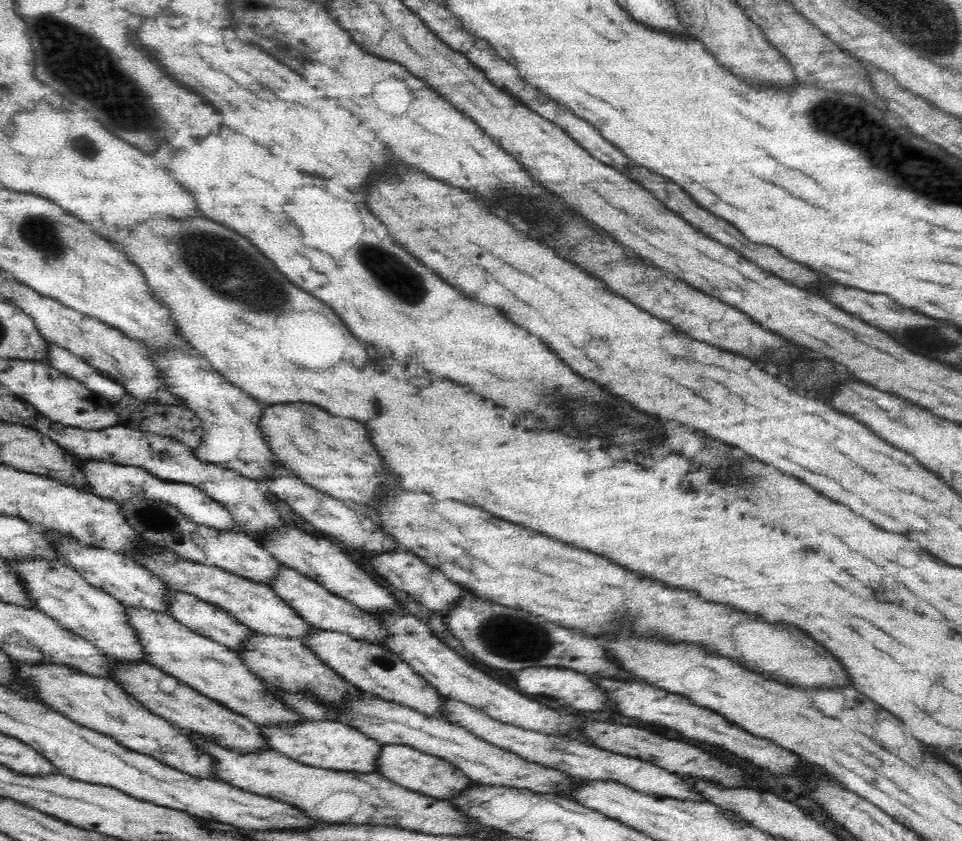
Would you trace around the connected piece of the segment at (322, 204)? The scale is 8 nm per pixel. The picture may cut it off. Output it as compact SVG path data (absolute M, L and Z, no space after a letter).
M318 186L298 188L294 199L283 208L302 230L304 245L322 250L322 252L330 254L334 260L340 260L348 248L356 246L360 242L362 226L360 226L360 212L356 210L356 206L348 200L340 200L340 198L330 196L326 190L322 190Z

